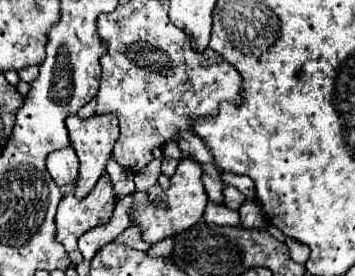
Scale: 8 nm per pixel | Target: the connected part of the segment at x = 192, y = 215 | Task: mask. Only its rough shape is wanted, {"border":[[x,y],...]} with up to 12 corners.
{"border":[[184,157],[170,187],[134,193],[134,225],[158,243],[208,205],[202,165]]}

